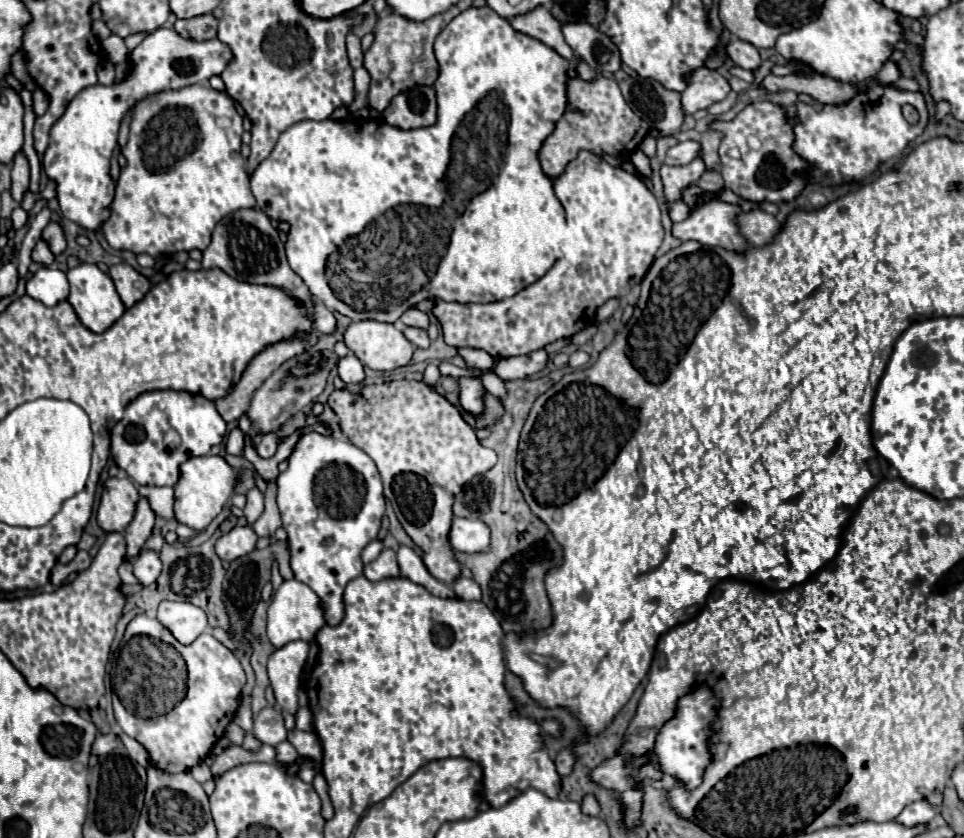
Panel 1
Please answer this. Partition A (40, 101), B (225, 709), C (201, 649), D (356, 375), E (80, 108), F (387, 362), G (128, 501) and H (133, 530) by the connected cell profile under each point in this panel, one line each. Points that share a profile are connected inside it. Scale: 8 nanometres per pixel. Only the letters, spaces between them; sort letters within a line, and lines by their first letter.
A
B C
D
E
F
G
H

